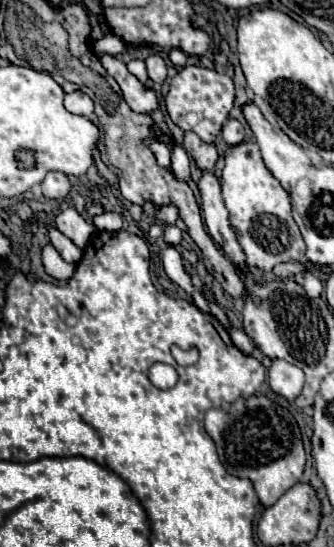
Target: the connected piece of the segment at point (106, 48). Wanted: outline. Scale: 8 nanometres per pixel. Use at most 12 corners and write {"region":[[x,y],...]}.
{"region":[[113,33],[93,41],[95,53],[117,55],[125,43]]}

